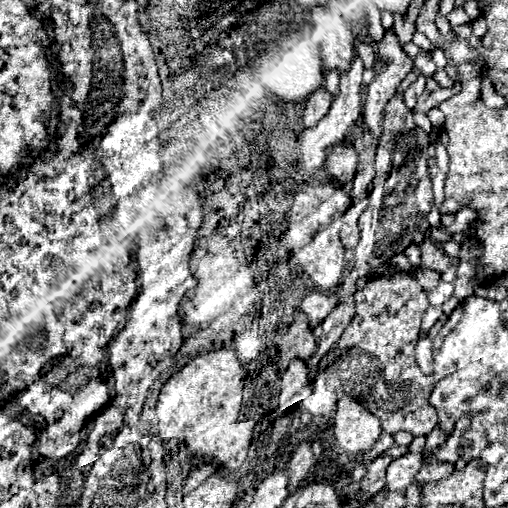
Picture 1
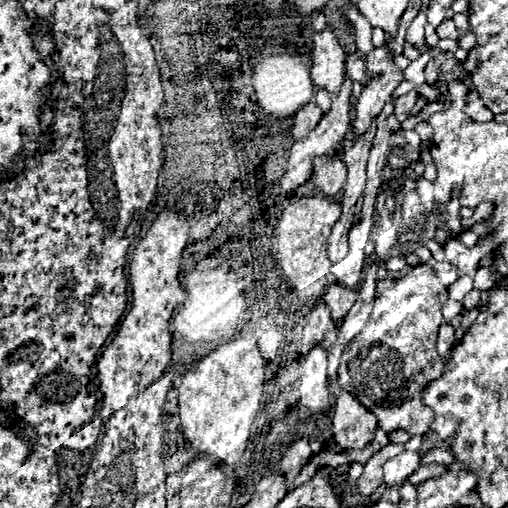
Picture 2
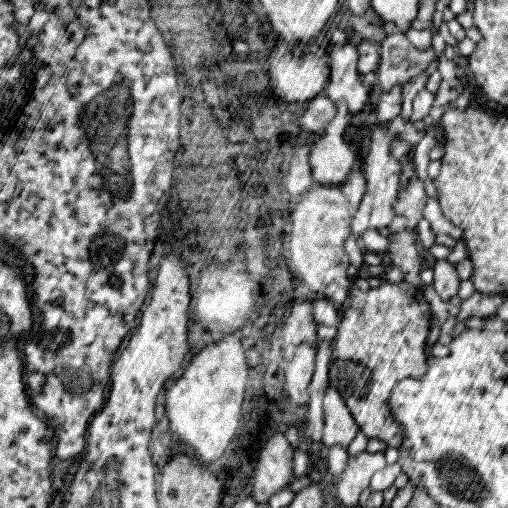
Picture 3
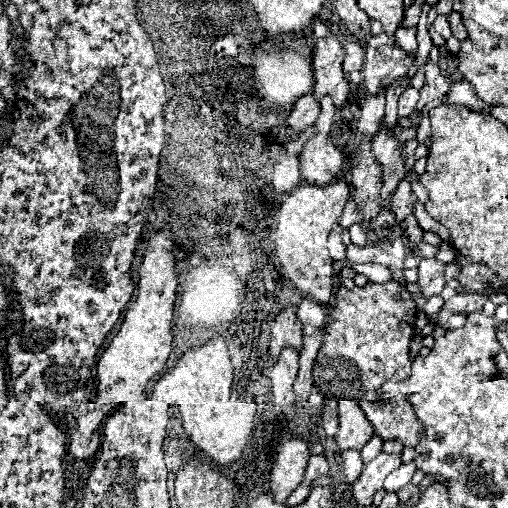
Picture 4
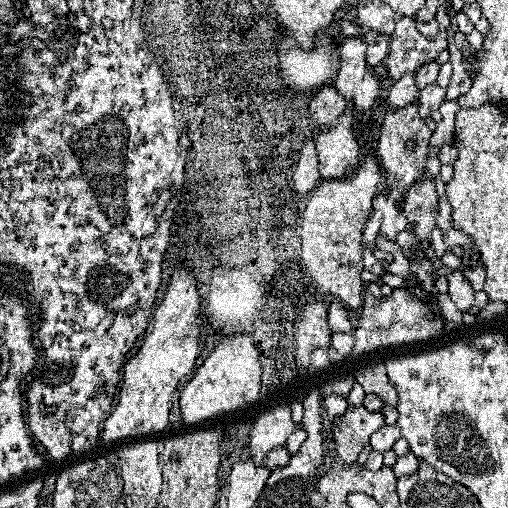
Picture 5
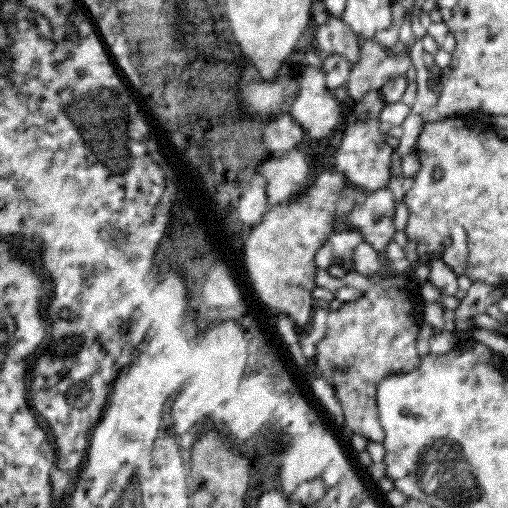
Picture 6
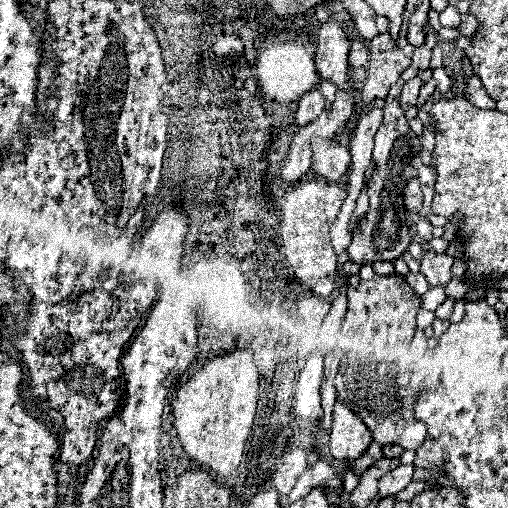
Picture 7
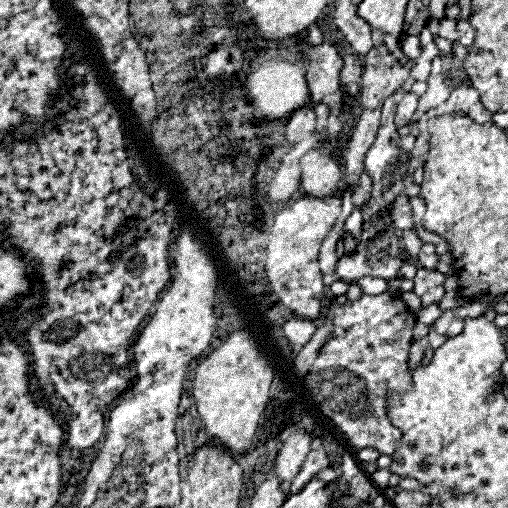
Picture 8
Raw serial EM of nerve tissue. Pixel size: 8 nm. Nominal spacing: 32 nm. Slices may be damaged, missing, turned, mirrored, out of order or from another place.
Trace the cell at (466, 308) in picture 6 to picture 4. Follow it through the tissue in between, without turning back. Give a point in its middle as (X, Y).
(464, 303)

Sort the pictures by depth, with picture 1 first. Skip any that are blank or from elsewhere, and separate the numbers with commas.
1, 2, 7, 8, 4, 3, 5, 6

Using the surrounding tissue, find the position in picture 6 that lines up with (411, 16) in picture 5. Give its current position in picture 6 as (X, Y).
(375, 38)

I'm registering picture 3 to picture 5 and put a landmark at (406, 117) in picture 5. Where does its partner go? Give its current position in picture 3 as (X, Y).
(396, 123)

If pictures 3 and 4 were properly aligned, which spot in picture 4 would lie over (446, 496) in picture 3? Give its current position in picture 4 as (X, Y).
(461, 496)

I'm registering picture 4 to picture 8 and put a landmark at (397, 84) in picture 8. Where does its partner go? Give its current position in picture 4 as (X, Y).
(397, 74)

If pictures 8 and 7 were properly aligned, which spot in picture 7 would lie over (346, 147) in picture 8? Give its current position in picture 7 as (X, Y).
(354, 132)

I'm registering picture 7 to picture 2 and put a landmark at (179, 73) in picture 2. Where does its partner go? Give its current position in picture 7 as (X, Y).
(184, 59)

